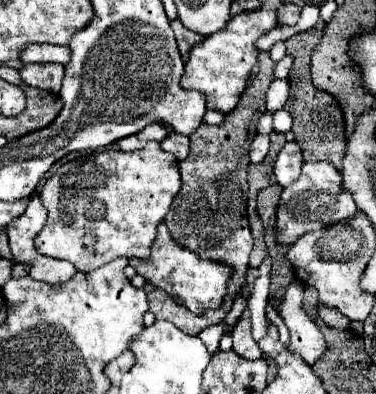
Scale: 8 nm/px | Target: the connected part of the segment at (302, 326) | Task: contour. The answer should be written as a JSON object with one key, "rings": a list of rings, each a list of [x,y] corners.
{"rings":[[[294,279],[280,301],[278,315],[282,317],[282,321],[290,331],[288,349],[292,353],[298,353],[308,365],[314,365],[314,361],[322,353],[326,353],[326,341],[322,337],[322,331],[302,309],[303,294],[302,283]]]}

